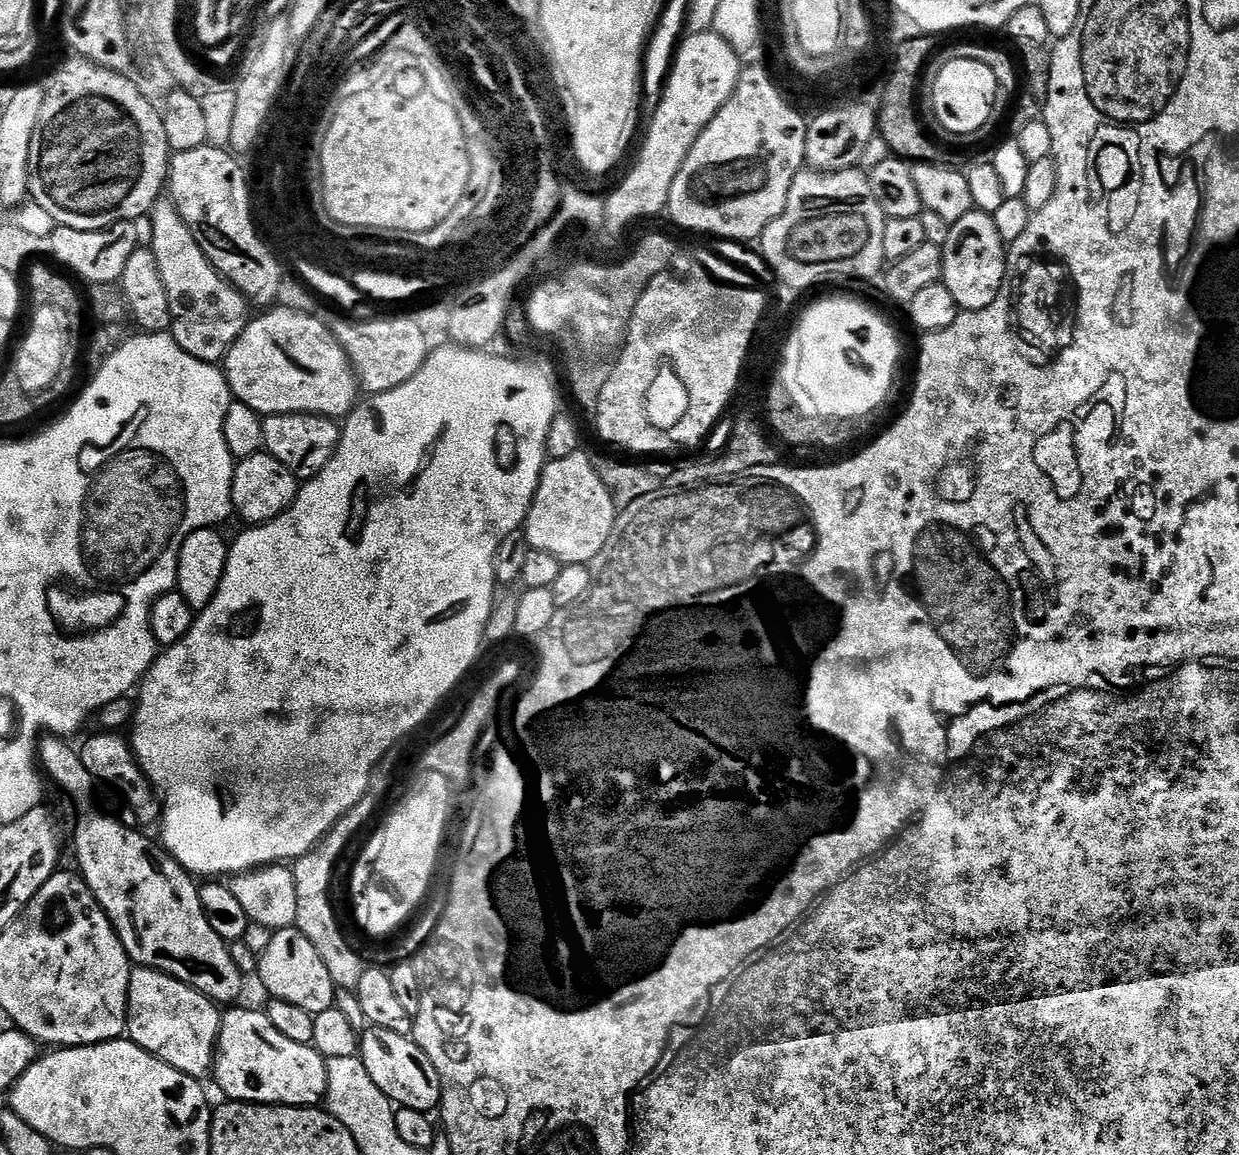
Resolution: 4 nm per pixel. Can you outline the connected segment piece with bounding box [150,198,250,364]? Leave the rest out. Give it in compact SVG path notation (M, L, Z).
M161 198L156 201L150 213L151 220L150 247L158 262L158 274L162 274L162 286L166 286L166 298L170 302L170 334L178 346L186 350L186 354L208 364L223 361L230 346L248 325L249 301L209 262L198 242L194 242L194 234L190 234L182 222L171 199Z

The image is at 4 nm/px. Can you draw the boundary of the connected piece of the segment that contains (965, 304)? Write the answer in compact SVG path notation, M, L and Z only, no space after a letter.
M973 210L966 218L958 218L951 224L946 242L942 245L944 257L942 283L953 296L957 309L973 312L990 306L1002 294L1004 275L1008 272L1008 260L1004 257L1006 241L998 234L998 226L992 214Z

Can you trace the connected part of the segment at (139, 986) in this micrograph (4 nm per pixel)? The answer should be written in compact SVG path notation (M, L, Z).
M133 967L128 982L127 1039L154 1054L154 1058L174 1066L174 1070L199 1081L211 1073L221 1015L215 1000L203 996L186 982L156 968Z

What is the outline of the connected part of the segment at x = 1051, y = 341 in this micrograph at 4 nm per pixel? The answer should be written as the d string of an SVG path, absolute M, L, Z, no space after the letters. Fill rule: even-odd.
M1040 256L1027 264L1020 284L1020 304L1018 300L1014 308L1014 331L1026 358L1034 366L1048 368L1062 350L1072 350L1082 338L1074 335L1080 332L1080 284L1076 284L1076 272L1072 272L1068 259Z

